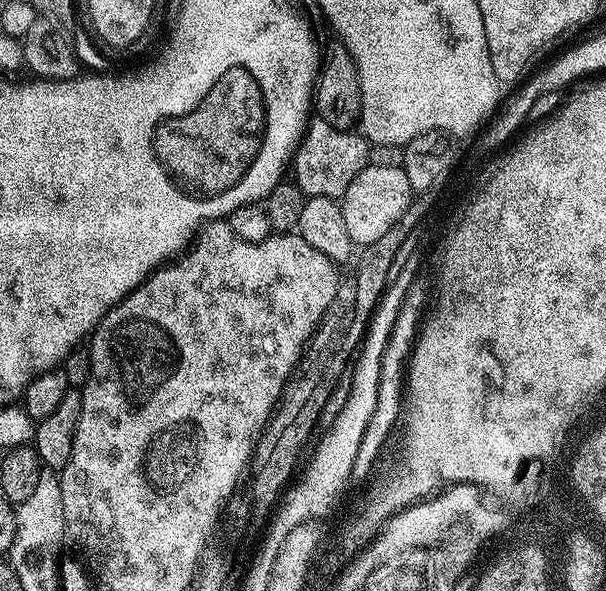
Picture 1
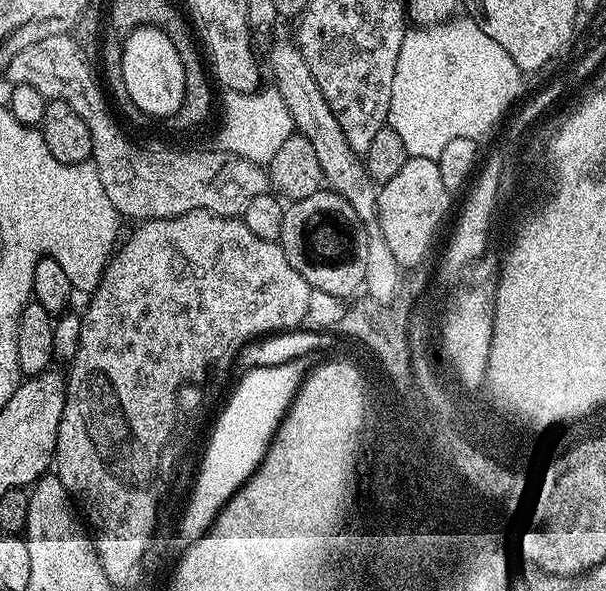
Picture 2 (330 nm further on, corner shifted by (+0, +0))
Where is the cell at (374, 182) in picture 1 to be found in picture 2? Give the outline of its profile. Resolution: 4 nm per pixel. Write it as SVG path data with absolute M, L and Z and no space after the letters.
M411 157L406 166L402 166L402 170L390 178L390 182L379 185L376 194L376 221L382 238L386 238L386 246L390 246L390 254L394 254L401 269L411 270L416 264L429 259L432 239L448 212L448 200L450 193L442 182L442 173L430 158Z

